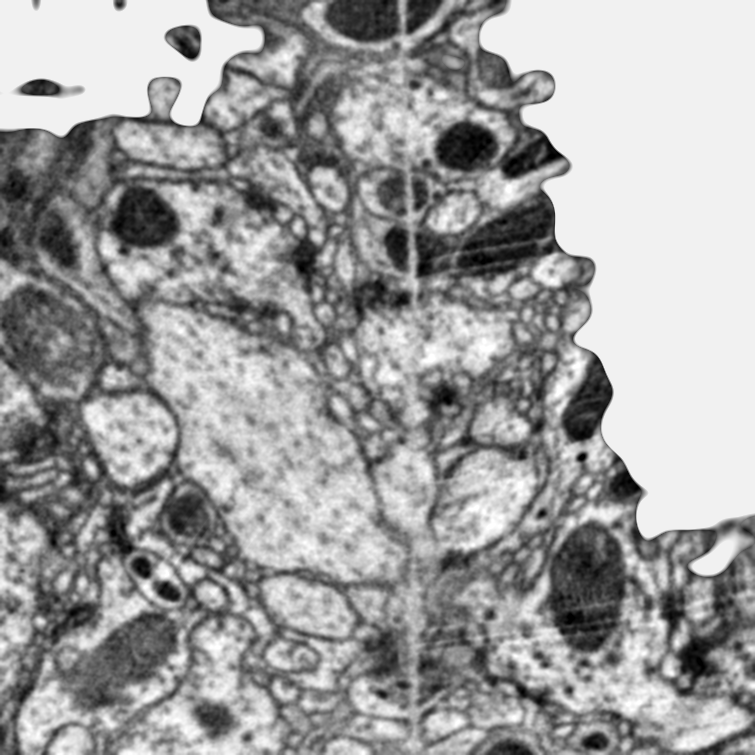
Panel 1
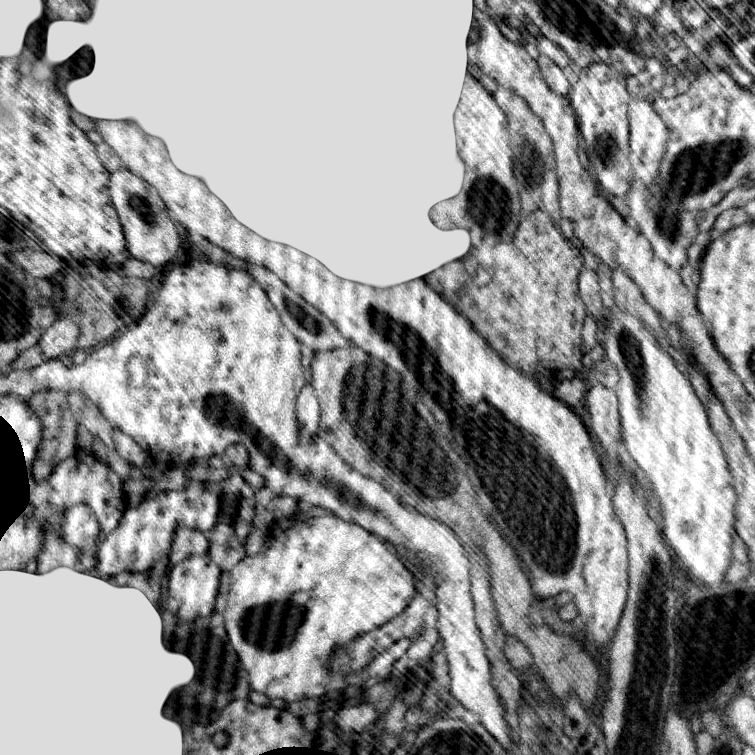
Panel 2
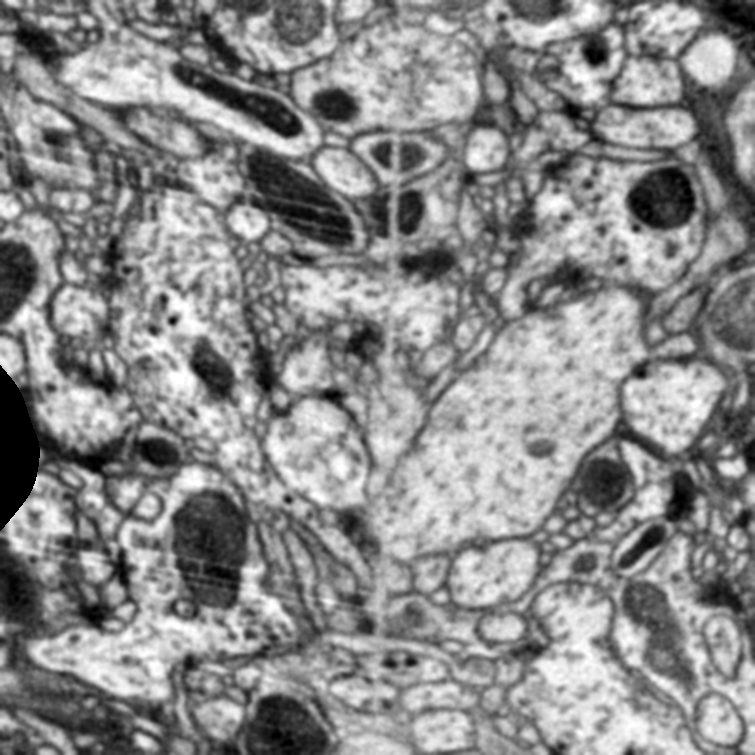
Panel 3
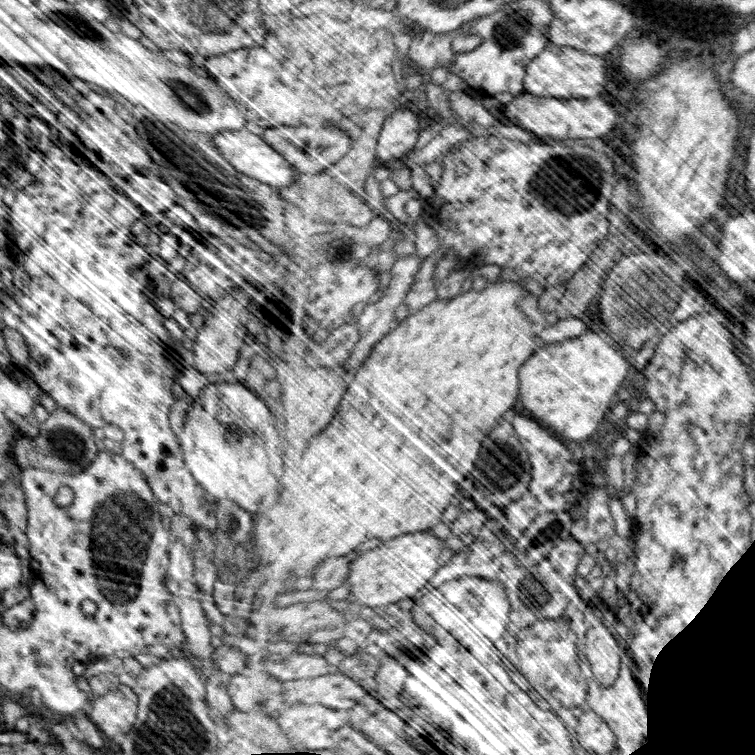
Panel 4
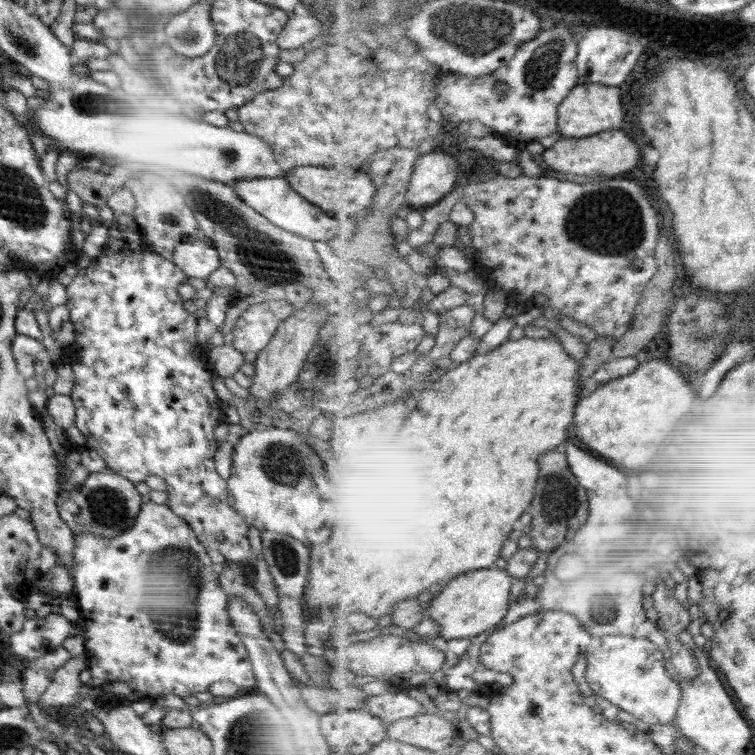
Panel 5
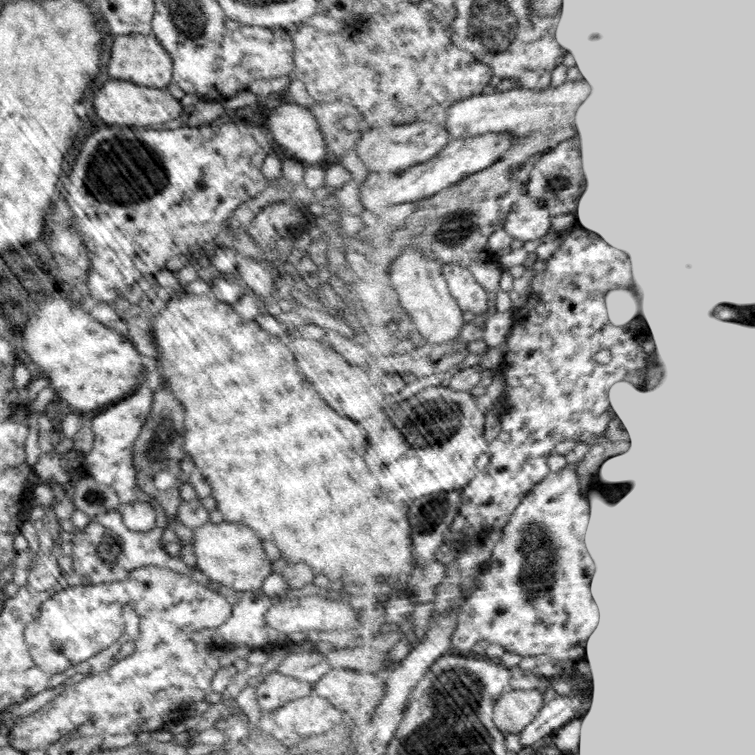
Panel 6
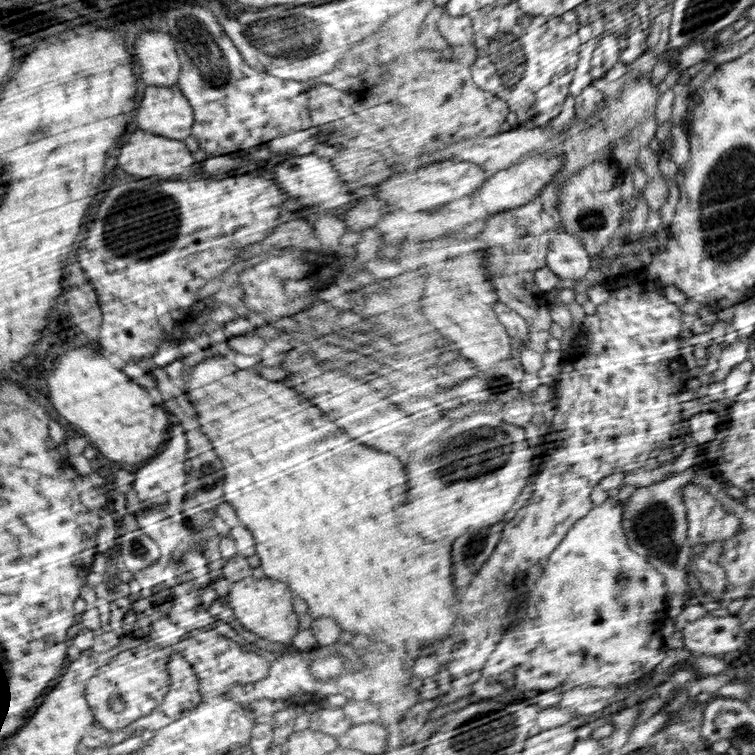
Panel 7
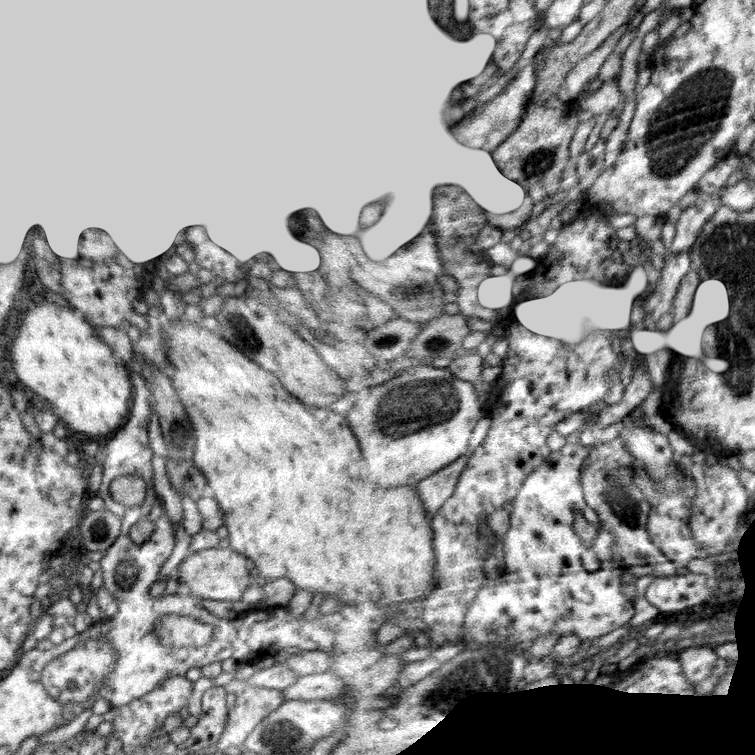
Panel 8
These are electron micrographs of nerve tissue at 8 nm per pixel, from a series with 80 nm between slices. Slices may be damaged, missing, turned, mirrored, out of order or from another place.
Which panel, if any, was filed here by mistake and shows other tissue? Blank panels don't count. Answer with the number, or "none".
2

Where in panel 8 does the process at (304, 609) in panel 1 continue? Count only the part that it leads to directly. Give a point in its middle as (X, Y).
(214, 573)

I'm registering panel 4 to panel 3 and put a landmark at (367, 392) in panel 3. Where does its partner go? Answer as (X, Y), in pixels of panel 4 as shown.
(278, 381)

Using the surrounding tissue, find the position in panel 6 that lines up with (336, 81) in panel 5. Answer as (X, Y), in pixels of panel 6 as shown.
(395, 40)

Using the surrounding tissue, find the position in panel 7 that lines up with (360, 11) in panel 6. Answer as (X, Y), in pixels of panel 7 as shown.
(380, 64)

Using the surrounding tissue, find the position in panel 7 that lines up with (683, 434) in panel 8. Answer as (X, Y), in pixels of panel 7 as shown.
(727, 480)

